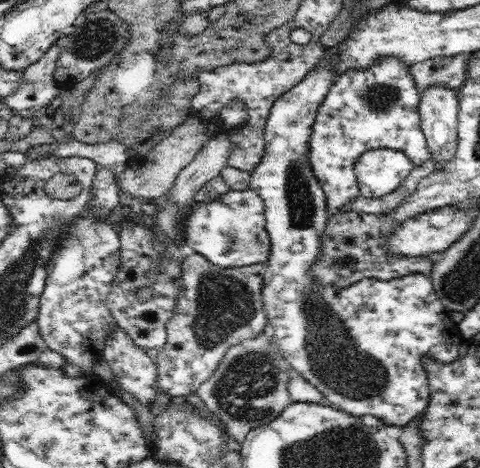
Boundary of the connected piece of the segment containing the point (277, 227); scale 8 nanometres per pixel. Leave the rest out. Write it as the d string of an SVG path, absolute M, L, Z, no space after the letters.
M338 46L335 47L336 51L329 57L320 60L315 68L312 68L302 78L300 83L297 83L294 87L291 87L288 91L285 91L273 104L266 120L264 139L266 142L264 157L262 161L258 163L258 167L254 167L254 171L250 175L249 188L254 190L258 196L264 200L265 204L265 227L270 236L270 255L267 261L267 269L264 275L264 283L262 283L262 301L263 310L266 314L267 323L270 323L274 330L274 343L278 346L280 354L289 363L292 370L296 370L304 379L308 380L326 399L326 403L332 406L334 409L345 411L350 415L356 415L356 417L362 417L366 413L382 419L384 423L388 425L396 425L396 427L404 427L407 423L412 421L412 417L418 417L418 413L424 414L428 403L430 403L429 385L427 382L426 371L424 371L422 365L422 358L428 354L430 358L442 362L452 363L458 357L458 350L462 343L461 331L458 329L458 325L454 323L454 320L450 317L450 311L444 307L441 299L437 296L435 289L433 288L433 282L430 277L422 274L409 274L402 278L395 278L388 282L382 282L378 279L372 279L370 277L362 281L359 286L353 286L348 288L338 288L334 285L321 285L315 277L313 277L314 261L322 255L322 243L321 236L325 231L325 227L329 221L329 214L326 204L326 196L322 191L321 185L314 177L313 171L307 162L307 147L310 141L310 134L312 124L317 116L317 109L324 101L326 94L329 92L335 82L335 78L338 75L338 55L342 53L342 50L338 52Z

